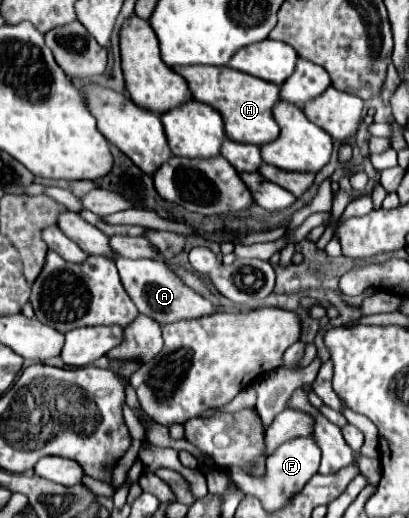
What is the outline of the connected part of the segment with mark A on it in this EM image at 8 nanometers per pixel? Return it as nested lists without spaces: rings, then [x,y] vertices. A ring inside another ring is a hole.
[[[118,256],[116,258],[116,268],[120,272],[124,290],[128,292],[128,296],[136,304],[138,312],[154,318],[158,324],[168,324],[168,322],[176,322],[176,320],[208,316],[208,314],[216,312],[216,308],[208,300],[204,300],[194,290],[184,286],[174,276],[174,272],[168,270],[168,266],[164,266],[164,264],[156,262],[156,260],[144,260],[144,258],[130,260],[130,258]]]

